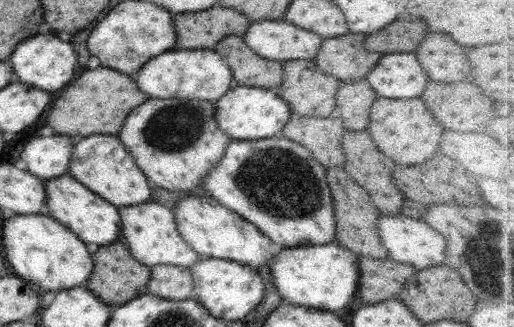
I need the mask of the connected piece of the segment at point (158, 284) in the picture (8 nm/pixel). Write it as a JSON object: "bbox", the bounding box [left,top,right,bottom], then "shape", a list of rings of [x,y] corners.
{"bbox":[147,266,194,301],"shape":[[[153,266],[147,282],[147,292],[173,301],[194,299],[194,287],[189,269],[177,266]]]}

